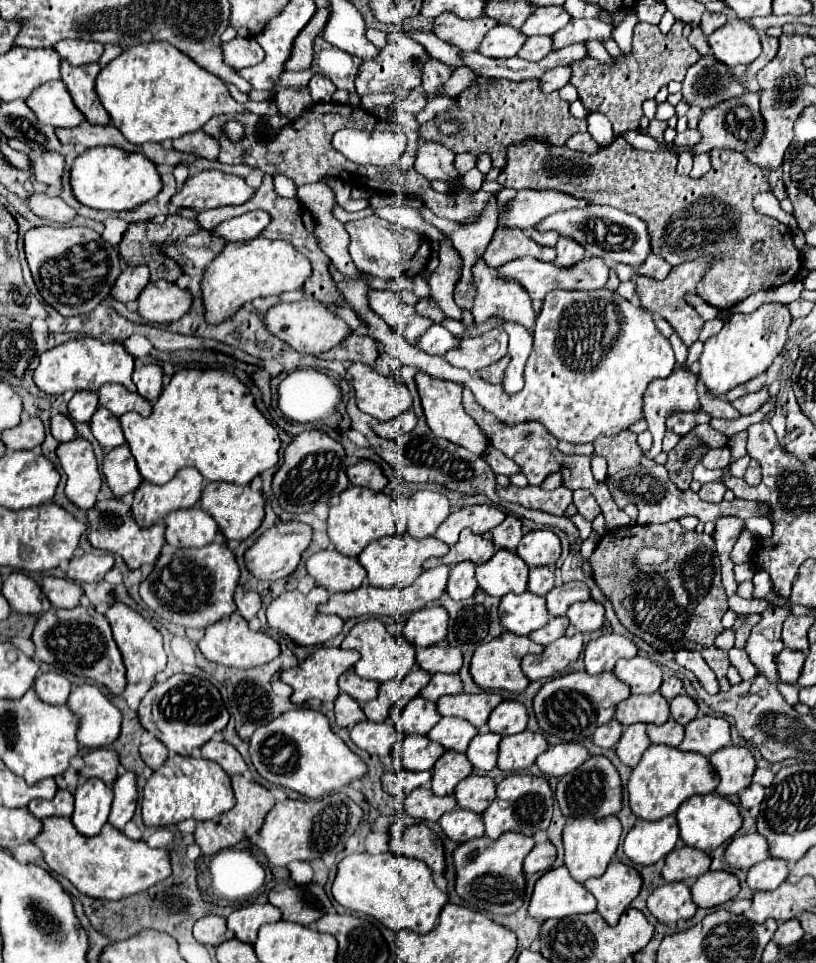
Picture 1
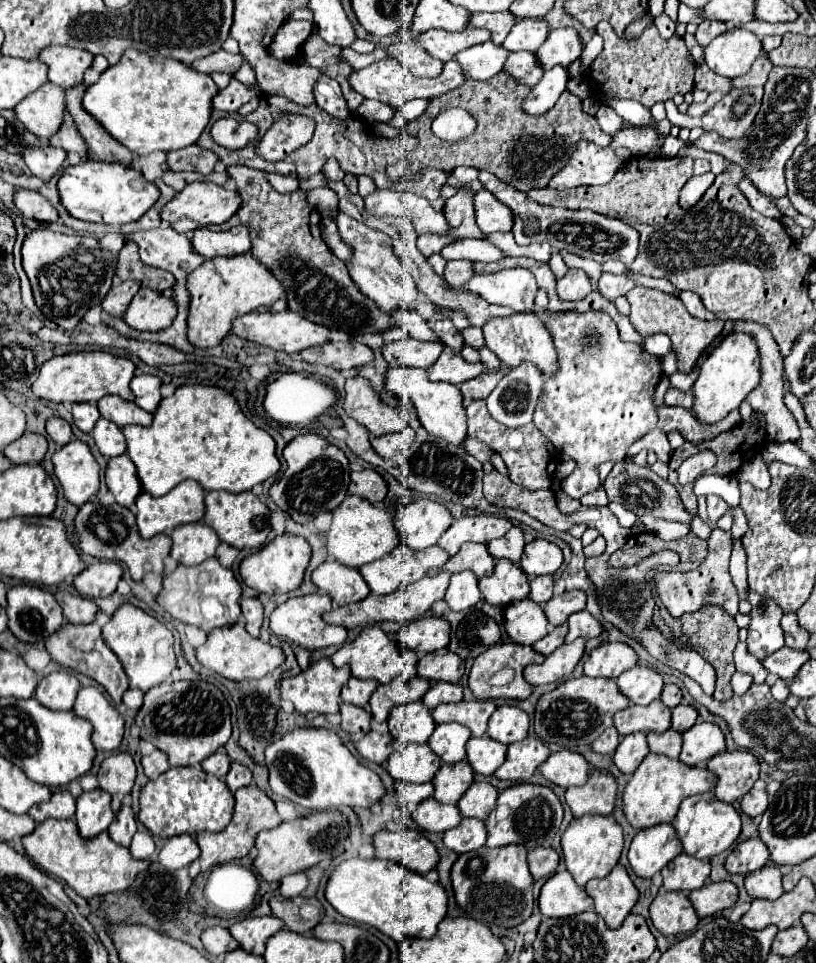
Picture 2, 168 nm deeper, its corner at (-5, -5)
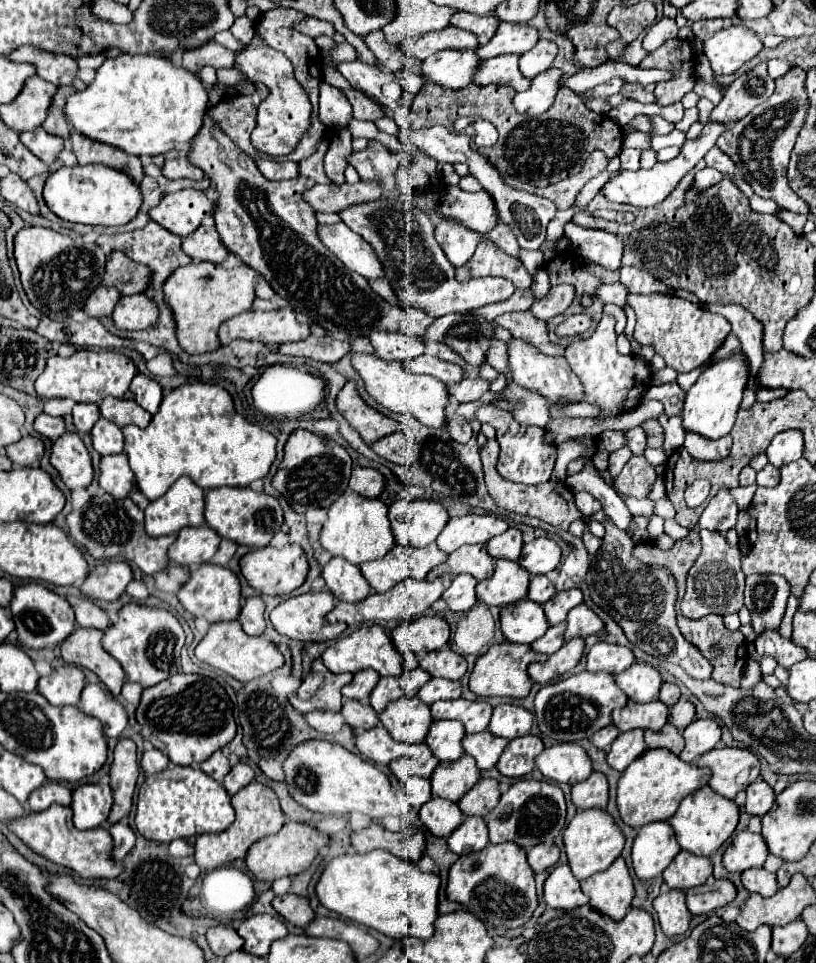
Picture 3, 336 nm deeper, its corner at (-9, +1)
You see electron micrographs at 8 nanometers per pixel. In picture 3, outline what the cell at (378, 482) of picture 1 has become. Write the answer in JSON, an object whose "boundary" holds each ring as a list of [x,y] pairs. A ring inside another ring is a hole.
{"boundary":[[[365,467],[353,469],[353,475],[349,479],[349,487],[367,499],[379,497],[383,491],[383,485],[385,485],[383,475],[375,469],[365,469]]]}

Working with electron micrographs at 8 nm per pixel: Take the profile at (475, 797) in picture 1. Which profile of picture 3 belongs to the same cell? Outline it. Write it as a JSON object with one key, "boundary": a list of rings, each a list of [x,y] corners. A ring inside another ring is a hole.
{"boundary":[[[481,779],[473,789],[469,789],[461,801],[459,807],[465,815],[477,815],[477,817],[487,817],[489,811],[497,805],[501,793],[499,793],[499,783],[495,779]]]}

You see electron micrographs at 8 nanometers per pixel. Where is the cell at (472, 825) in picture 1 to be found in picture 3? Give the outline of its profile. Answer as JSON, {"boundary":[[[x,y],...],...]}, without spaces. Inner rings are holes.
{"boundary":[[[465,817],[465,821],[447,837],[447,845],[457,855],[481,851],[489,843],[487,825],[481,817]]]}

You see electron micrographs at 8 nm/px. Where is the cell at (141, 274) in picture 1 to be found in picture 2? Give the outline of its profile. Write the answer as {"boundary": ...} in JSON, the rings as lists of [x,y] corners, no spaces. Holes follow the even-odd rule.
{"boundary":[[[123,281],[119,285],[113,285],[109,295],[105,297],[105,301],[101,303],[101,307],[109,313],[109,315],[115,315],[115,317],[123,317],[131,299],[137,295],[137,291],[141,289],[141,283],[135,283],[135,281]]]}

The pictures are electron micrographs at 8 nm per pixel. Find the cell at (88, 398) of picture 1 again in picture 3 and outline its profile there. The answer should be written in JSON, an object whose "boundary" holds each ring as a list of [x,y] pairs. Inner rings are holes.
{"boundary":[[[77,403],[73,407],[73,425],[77,427],[77,431],[89,433],[99,417],[101,413],[95,403]]]}

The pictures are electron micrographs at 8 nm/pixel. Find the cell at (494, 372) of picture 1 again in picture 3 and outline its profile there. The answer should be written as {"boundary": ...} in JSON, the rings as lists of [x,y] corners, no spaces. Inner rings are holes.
{"boundary":[[[469,377],[469,379],[463,379],[463,381],[455,383],[455,385],[447,385],[447,389],[449,389],[451,397],[455,397],[459,403],[463,403],[463,401],[479,399],[489,389],[489,383],[485,379],[481,379],[481,377],[477,377],[477,379]]]}

